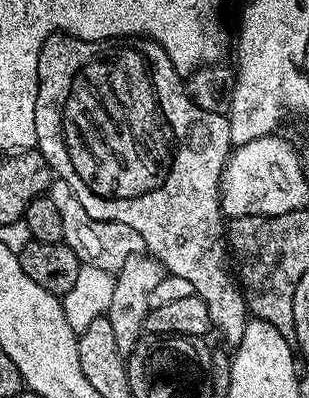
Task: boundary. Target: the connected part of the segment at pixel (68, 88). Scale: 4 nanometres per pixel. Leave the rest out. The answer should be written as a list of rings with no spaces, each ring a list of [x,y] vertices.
[[[54,34],[40,50],[38,77],[36,147],[48,166],[74,189],[90,217],[138,229],[147,254],[157,259],[167,274],[190,281],[210,309],[213,328],[222,331],[232,345],[239,345],[250,312],[224,256],[226,219],[220,209],[220,179],[234,147],[228,115],[200,108],[160,44],[143,37],[122,41],[122,49],[118,49],[104,41]]]

